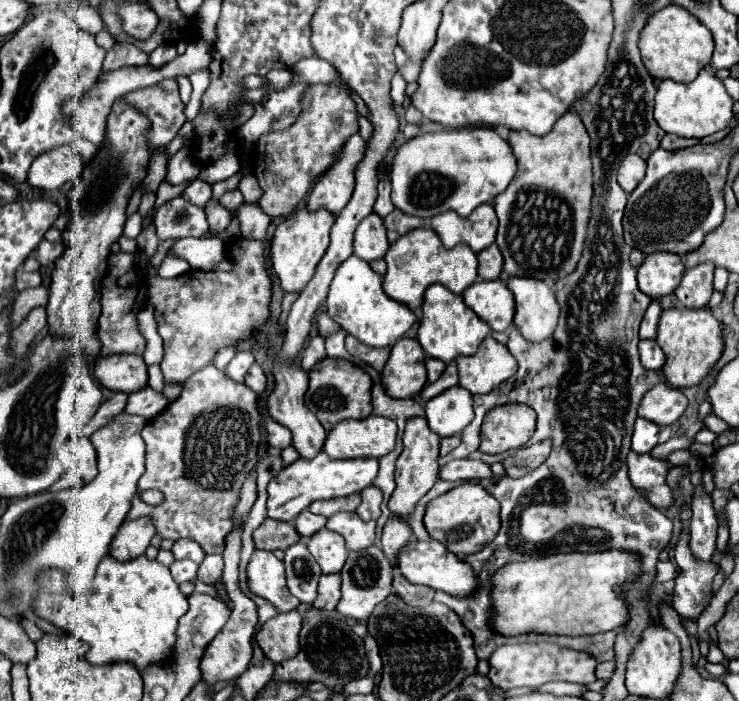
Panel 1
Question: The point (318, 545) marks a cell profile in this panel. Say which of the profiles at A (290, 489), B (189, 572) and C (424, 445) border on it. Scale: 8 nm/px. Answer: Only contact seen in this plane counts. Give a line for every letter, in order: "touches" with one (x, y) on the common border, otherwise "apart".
A: apart
B: apart
C: apart

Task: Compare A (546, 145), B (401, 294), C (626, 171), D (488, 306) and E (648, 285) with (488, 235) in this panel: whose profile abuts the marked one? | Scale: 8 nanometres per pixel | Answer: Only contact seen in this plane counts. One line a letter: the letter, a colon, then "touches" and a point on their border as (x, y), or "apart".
A: touches (497, 221)
B: touches (451, 247)
C: apart
D: apart
E: apart

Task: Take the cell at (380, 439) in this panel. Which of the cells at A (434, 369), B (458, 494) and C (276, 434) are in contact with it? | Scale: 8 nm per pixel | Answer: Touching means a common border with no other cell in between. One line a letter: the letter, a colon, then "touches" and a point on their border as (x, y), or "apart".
A: apart
B: apart
C: apart

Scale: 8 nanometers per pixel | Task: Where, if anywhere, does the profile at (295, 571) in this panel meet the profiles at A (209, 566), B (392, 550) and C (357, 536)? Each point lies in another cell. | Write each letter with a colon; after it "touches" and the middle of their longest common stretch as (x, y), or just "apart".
A: apart
B: apart
C: apart

